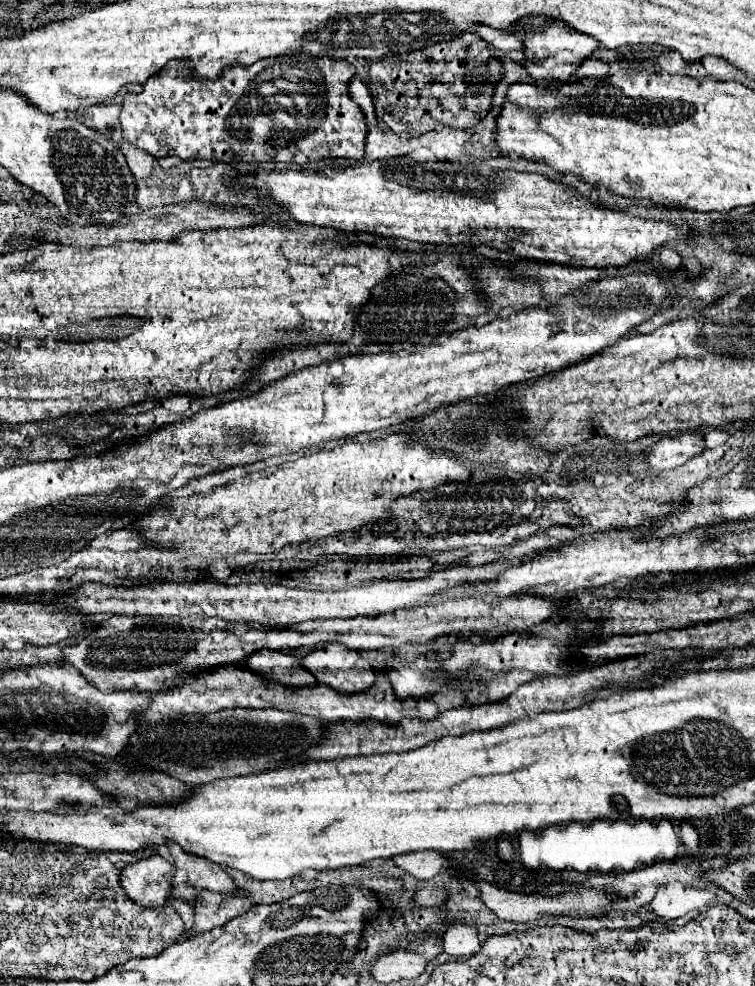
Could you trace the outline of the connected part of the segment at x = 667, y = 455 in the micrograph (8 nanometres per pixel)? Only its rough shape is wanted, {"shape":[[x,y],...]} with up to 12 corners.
{"shape":[[668,436],[650,448],[652,468],[672,470],[706,450],[704,436]]}

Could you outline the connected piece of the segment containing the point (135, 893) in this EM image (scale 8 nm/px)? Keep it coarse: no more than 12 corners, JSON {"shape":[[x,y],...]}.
{"shape":[[154,854],[120,870],[132,902],[166,902],[176,868]]}

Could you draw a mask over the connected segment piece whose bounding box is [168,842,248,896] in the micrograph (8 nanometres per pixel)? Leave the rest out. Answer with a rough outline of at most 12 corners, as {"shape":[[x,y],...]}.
{"shape":[[168,844],[188,884],[212,892],[242,892],[222,866]]}

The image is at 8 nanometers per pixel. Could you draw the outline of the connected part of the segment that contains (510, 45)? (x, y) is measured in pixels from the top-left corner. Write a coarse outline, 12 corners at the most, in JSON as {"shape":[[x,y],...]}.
{"shape":[[478,26],[482,40],[502,52],[524,50],[516,34]]}

